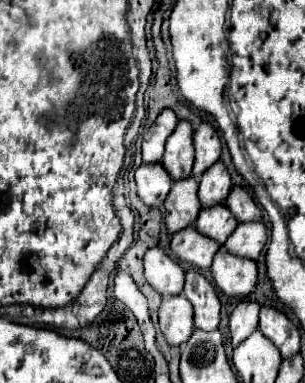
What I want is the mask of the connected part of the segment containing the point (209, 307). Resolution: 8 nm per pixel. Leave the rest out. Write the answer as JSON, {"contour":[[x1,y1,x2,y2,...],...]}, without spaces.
{"contour":[[188,270,182,294,194,306,194,326,200,330,216,330,220,324,222,302,214,284,202,272]]}

